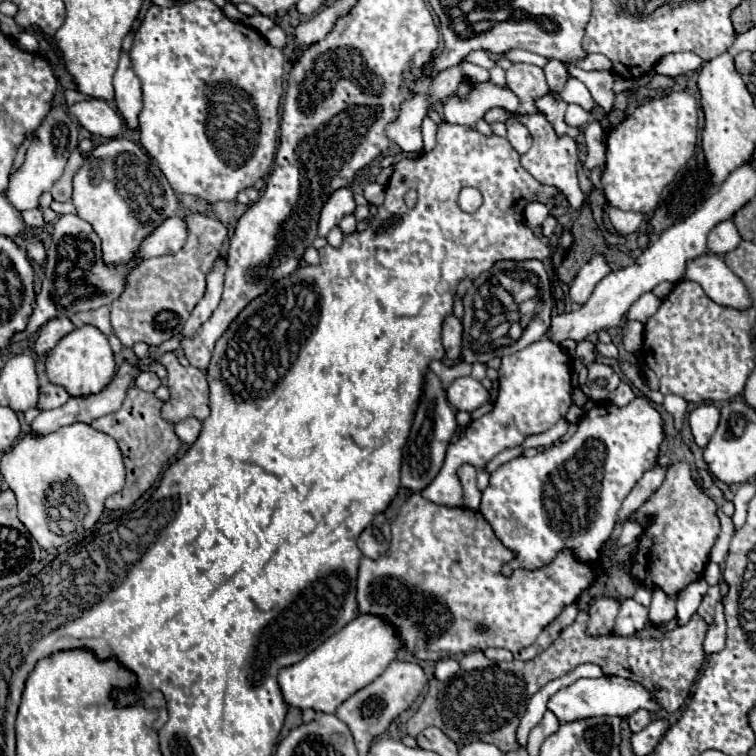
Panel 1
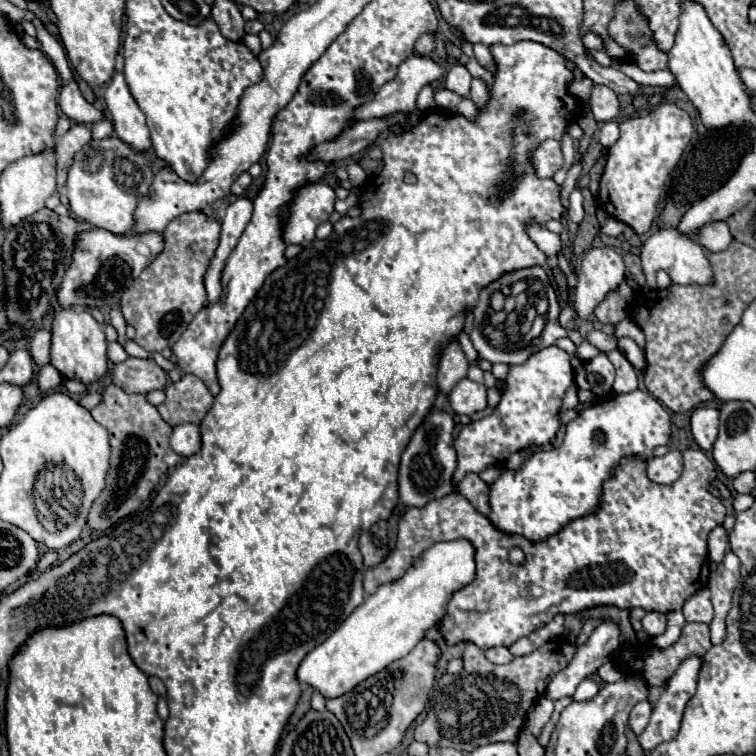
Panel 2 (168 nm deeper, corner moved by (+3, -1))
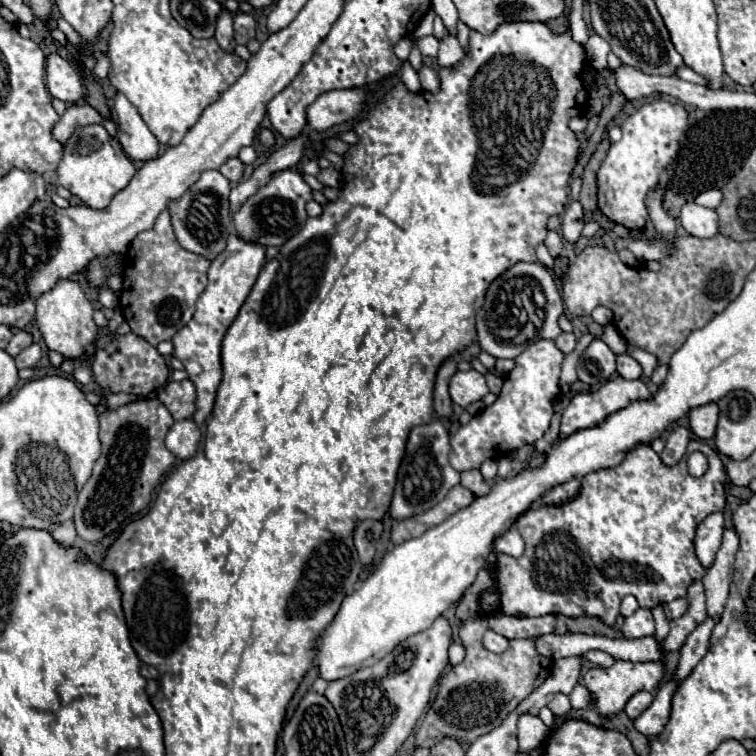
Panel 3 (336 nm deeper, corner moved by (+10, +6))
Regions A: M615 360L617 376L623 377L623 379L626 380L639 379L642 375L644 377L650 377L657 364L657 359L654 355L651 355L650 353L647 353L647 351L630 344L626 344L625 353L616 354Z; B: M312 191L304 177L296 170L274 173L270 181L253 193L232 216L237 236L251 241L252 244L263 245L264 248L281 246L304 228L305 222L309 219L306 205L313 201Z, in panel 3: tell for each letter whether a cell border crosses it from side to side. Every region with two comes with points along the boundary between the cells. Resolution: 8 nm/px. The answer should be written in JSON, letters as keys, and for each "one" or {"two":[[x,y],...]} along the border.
{"A":{"two":[[625,353],[635,360],[643,374]]},"B":"one"}

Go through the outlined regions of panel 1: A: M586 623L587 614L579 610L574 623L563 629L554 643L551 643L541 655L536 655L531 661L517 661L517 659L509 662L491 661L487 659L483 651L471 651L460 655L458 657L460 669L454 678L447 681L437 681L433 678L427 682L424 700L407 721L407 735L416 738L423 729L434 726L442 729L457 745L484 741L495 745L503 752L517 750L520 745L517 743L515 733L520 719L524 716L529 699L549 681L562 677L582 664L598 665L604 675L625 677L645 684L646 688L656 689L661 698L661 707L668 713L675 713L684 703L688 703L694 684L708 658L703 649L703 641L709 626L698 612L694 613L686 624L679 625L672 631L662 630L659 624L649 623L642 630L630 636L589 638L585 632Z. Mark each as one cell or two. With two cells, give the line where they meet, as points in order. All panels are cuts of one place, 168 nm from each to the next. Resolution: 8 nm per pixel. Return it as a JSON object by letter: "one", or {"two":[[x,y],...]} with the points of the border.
{"A":"one"}

